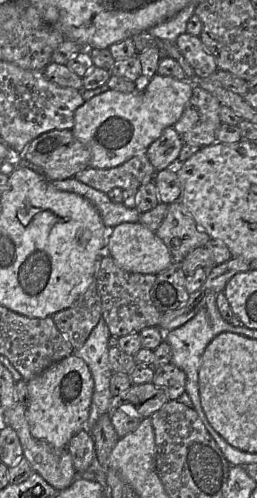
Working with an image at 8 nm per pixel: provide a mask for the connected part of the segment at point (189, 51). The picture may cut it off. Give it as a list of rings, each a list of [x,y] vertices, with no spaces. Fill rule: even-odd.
[[[188,33],[179,35],[175,45],[198,77],[208,77],[217,69],[215,58],[208,54],[199,36]]]

